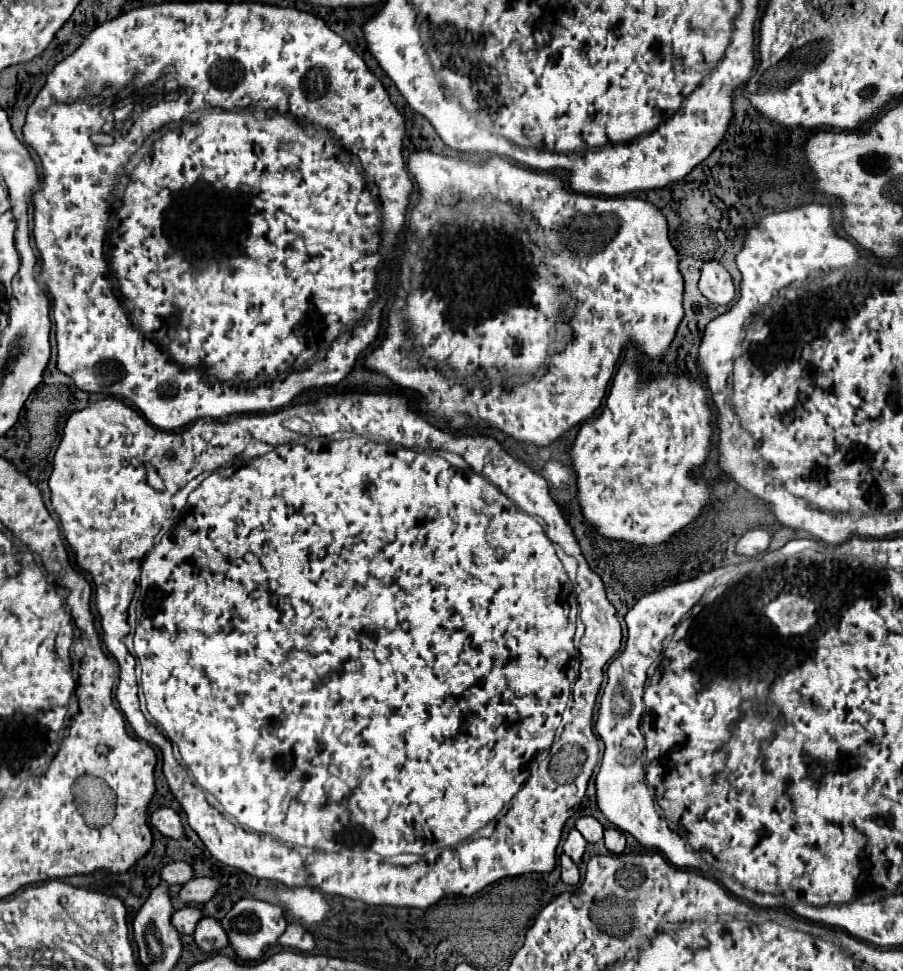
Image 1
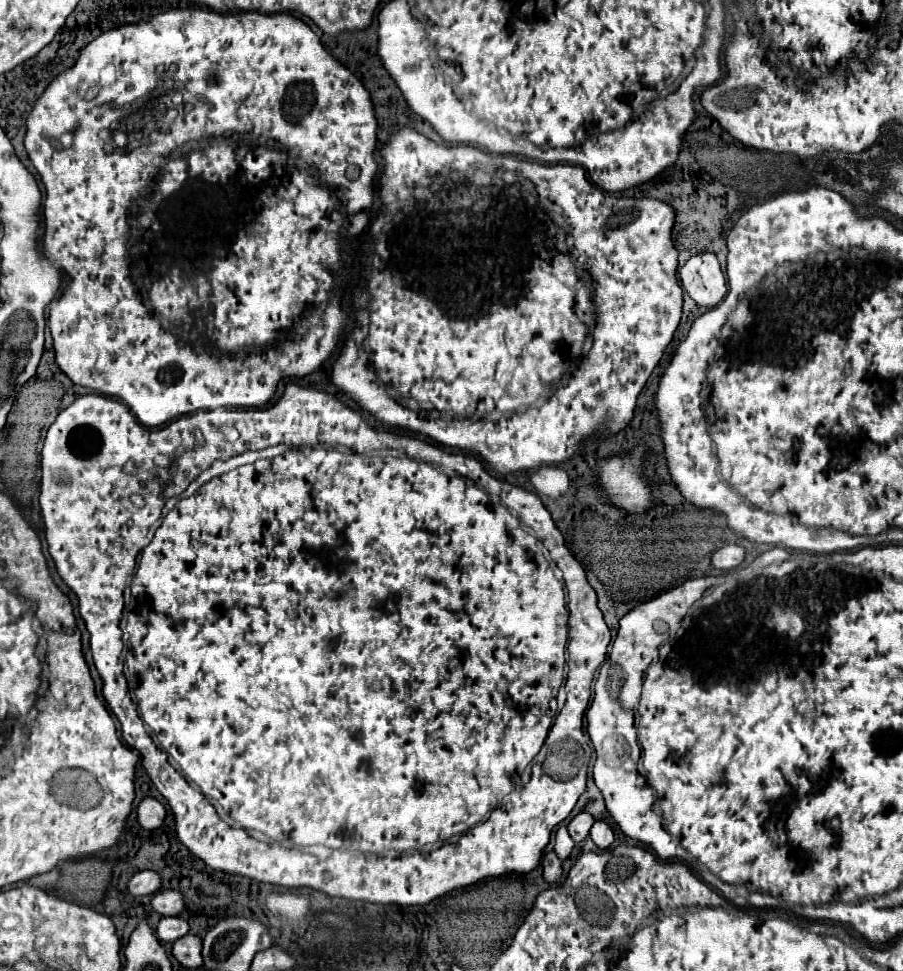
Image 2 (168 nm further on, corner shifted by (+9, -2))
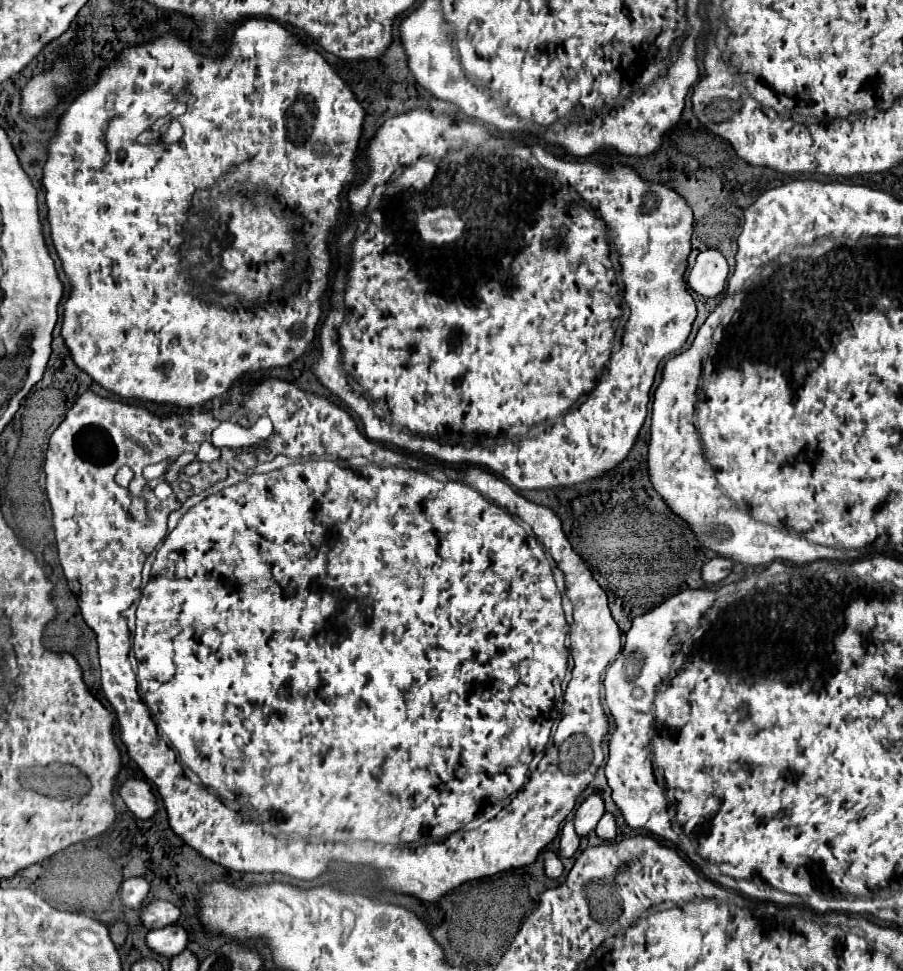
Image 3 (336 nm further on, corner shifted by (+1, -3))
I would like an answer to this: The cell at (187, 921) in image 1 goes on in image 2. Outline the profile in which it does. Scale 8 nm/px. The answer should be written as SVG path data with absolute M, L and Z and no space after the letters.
M179 916L161 918L161 922L157 924L157 938L161 942L175 942L181 936L185 936L187 932L189 932L189 924L183 918L179 918Z

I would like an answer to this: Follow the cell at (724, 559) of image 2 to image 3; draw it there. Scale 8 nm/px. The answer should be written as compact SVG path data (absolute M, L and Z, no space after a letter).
M713 557L711 561L707 561L701 567L701 579L705 583L719 583L719 581L723 581L731 573L731 567L733 567L733 563L729 559Z

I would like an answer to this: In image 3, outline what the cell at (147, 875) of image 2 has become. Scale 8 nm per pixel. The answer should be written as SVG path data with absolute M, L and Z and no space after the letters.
M141 877L137 879L127 879L123 881L123 887L121 887L121 893L123 893L123 903L131 909L139 909L139 905L143 903L143 899L147 897L149 893L149 883Z

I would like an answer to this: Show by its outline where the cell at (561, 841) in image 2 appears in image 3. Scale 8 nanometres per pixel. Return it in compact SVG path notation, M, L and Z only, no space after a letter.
M567 821L563 825L563 831L561 831L561 843L559 843L559 851L563 857L573 857L573 853L577 851L579 847L579 837L573 829L573 821Z

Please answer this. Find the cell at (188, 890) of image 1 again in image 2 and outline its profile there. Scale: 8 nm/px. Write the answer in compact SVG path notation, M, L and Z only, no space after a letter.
M161 890L153 896L151 906L163 916L177 916L185 906L185 898L179 890Z

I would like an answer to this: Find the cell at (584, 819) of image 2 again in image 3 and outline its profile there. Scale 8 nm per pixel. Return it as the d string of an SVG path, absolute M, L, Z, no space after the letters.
M589 795L577 809L575 813L575 831L577 835L587 835L589 831L593 831L599 823L599 817L605 813L603 809L603 799L599 795Z

